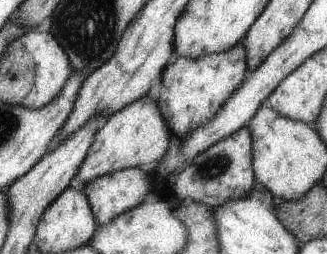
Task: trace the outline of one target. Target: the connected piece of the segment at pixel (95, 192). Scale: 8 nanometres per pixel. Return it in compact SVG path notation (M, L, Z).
M132 167L116 173L105 174L100 179L86 185L83 190L88 196L89 205L97 217L97 221L104 226L108 225L114 218L120 217L121 214L141 205L144 196L152 192L152 178L148 176L148 172L144 174L142 168Z

